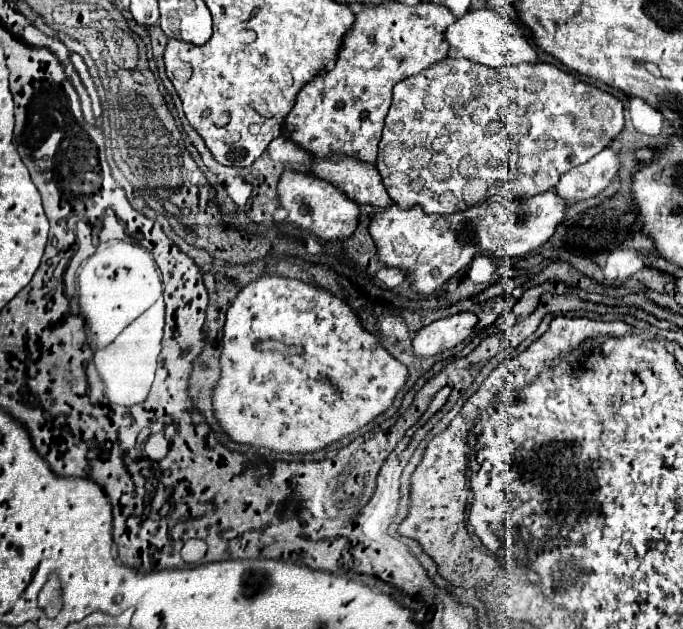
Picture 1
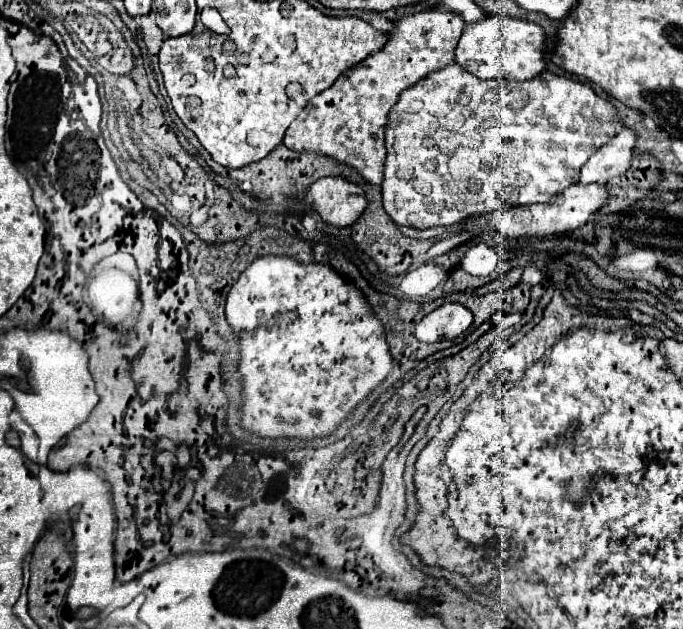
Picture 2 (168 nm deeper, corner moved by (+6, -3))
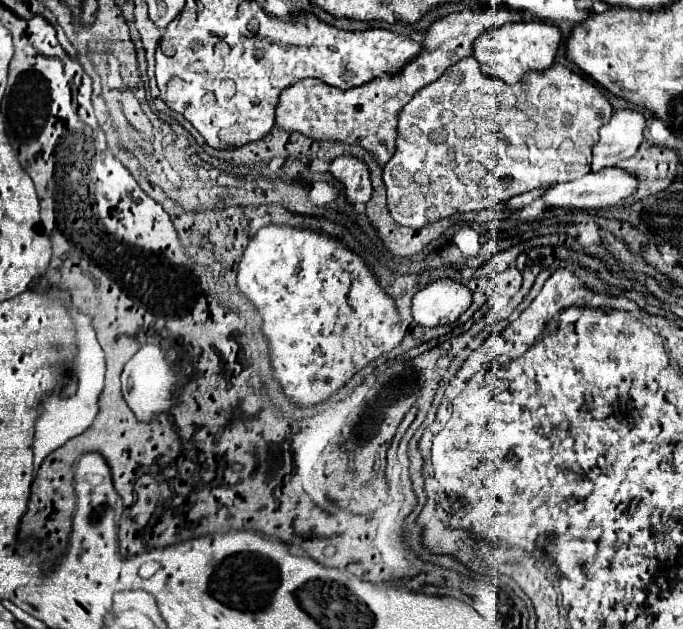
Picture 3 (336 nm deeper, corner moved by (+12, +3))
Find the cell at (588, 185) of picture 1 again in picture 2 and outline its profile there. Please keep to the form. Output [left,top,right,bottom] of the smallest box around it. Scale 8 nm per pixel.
[580,127,636,185]

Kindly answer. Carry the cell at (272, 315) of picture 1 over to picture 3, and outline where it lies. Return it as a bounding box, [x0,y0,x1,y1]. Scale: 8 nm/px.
[236,225,404,407]

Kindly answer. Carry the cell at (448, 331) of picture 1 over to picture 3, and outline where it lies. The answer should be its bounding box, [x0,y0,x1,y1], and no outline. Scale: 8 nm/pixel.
[412,279,472,327]

